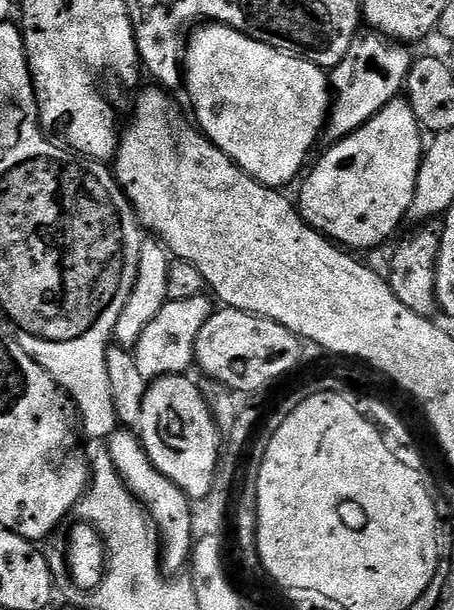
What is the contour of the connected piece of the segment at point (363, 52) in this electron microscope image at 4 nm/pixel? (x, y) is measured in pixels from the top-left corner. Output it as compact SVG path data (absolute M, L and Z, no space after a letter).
M361 32L356 35L347 56L330 70L330 109L323 132L329 143L340 142L362 128L362 124L369 122L405 89L408 69L414 61L408 50L407 45L397 44L382 34Z

